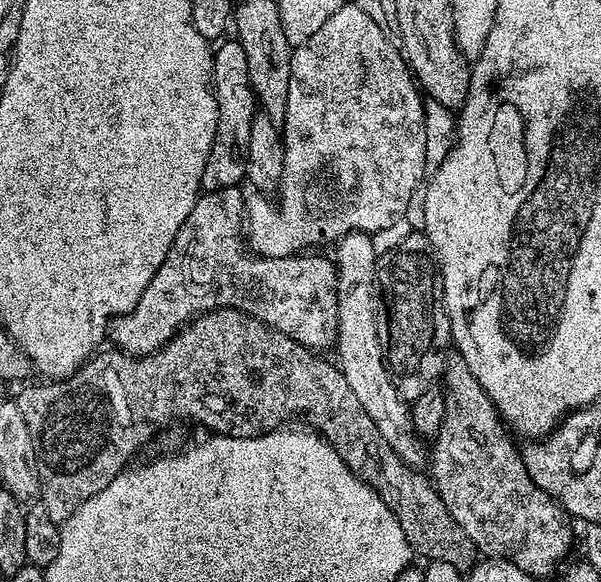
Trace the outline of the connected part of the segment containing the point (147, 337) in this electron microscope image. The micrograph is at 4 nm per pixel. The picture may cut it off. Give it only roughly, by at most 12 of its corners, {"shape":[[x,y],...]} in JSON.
{"shape":[[204,191],[130,313],[123,354],[233,307],[309,349],[338,333],[336,265],[246,246],[245,192]]}

